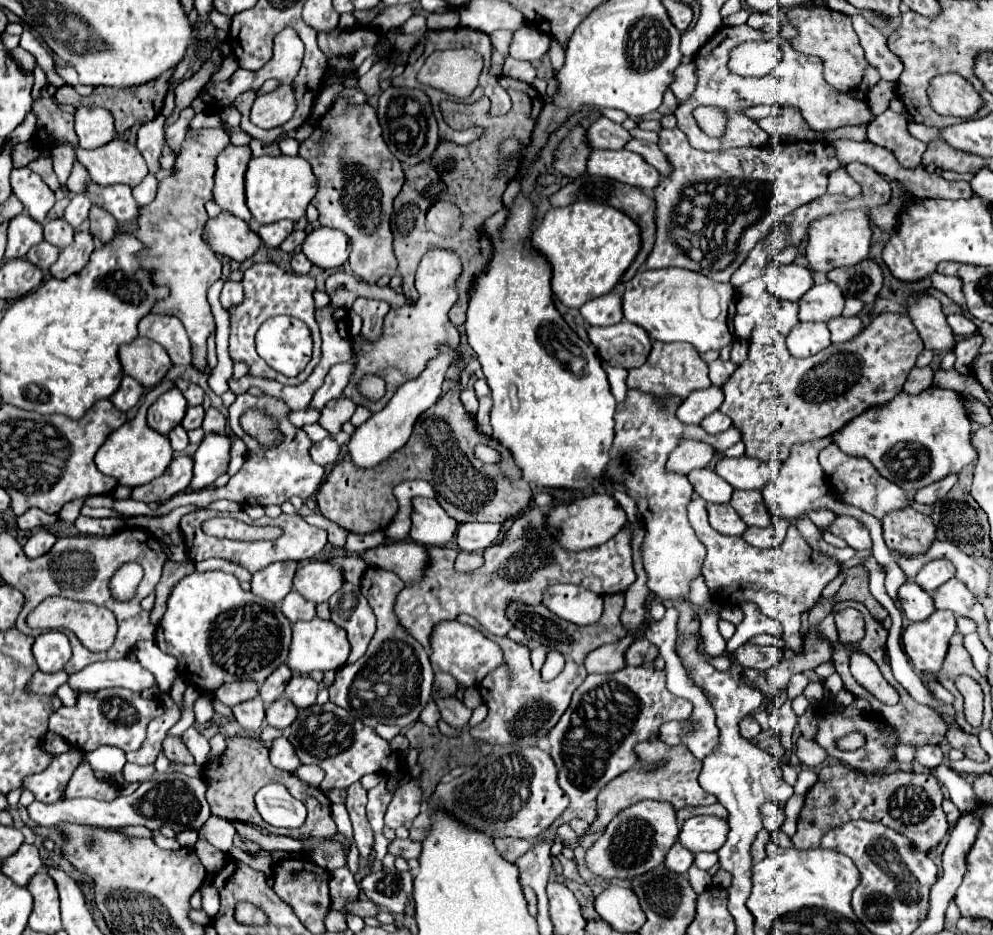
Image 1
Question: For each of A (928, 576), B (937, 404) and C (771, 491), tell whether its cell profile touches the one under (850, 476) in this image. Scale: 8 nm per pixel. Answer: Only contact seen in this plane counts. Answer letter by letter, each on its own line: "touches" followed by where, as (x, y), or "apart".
A: apart
B: touches (872, 465)
C: touches (836, 495)

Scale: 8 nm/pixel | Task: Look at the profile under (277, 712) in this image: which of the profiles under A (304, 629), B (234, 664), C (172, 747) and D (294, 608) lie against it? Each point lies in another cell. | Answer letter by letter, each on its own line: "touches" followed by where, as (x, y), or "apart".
A: apart
B: apart
C: apart
D: apart

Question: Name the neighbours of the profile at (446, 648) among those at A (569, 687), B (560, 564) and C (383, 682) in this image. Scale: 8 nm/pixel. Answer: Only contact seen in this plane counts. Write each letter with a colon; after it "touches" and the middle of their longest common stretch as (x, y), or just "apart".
A: touches (499, 663)
B: touches (433, 632)
C: touches (431, 661)

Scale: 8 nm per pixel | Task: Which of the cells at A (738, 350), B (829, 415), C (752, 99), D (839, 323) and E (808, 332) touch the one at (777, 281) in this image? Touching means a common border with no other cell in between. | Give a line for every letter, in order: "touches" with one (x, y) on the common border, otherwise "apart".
A: apart
B: apart
C: apart
D: apart
E: apart

